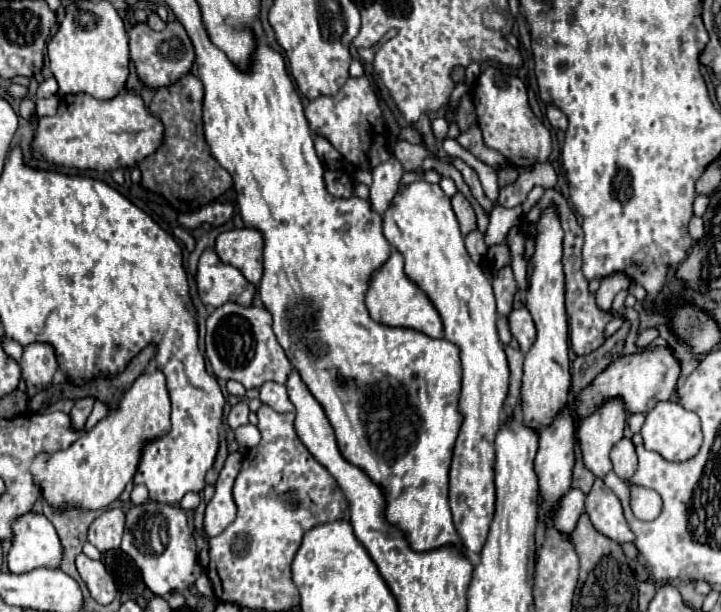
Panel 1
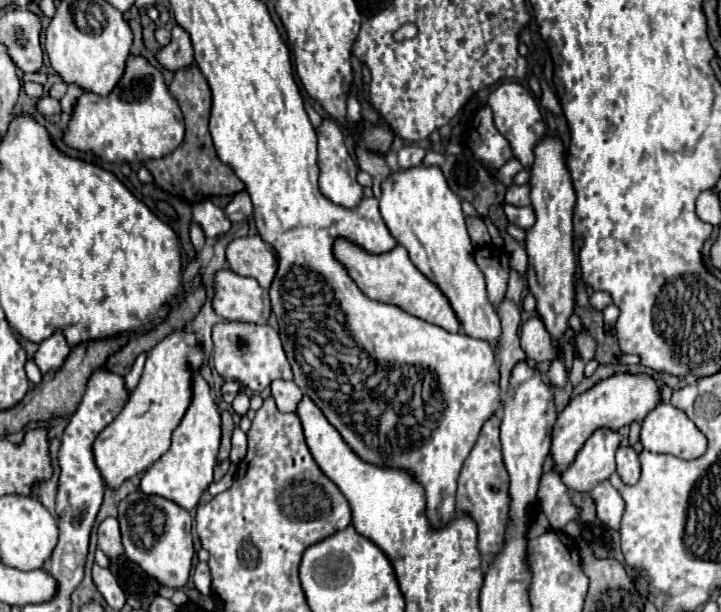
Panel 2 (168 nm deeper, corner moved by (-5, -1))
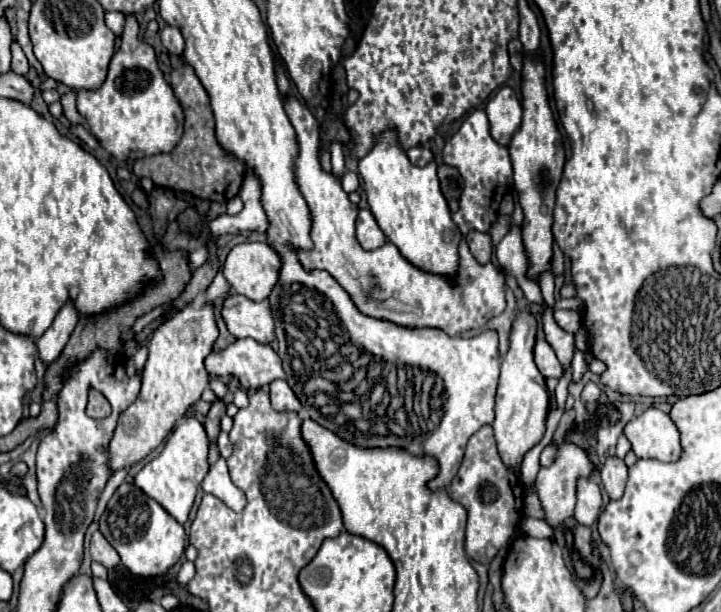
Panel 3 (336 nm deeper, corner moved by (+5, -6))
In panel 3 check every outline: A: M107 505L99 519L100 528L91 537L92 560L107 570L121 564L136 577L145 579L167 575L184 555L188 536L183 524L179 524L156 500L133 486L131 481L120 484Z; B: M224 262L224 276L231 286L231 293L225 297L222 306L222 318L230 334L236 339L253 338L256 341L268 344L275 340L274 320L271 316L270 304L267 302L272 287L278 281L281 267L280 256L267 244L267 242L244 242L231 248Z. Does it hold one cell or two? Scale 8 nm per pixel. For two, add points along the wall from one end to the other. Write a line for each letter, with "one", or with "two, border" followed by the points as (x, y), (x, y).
A: two, border (99, 529), (103, 537), (119, 556), (120, 563)
B: two, border (231, 291), (242, 293), (256, 301), (266, 300)

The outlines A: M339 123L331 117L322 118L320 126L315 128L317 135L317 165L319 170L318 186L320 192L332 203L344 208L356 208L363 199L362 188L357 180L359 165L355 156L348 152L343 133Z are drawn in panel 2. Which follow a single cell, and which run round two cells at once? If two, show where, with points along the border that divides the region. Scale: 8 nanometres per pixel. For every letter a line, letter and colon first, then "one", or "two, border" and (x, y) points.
A: one

